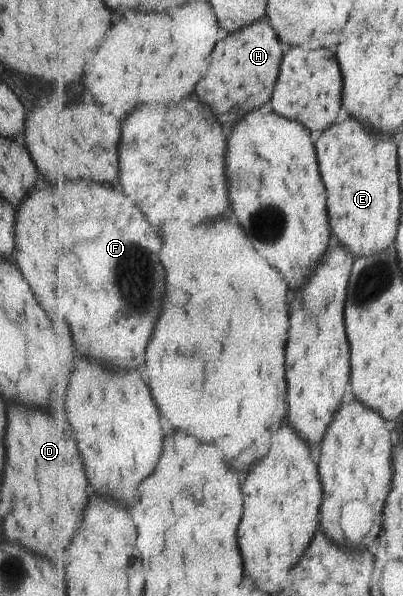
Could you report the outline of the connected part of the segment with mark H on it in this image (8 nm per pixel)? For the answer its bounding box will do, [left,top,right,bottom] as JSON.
[197,21,287,125]

